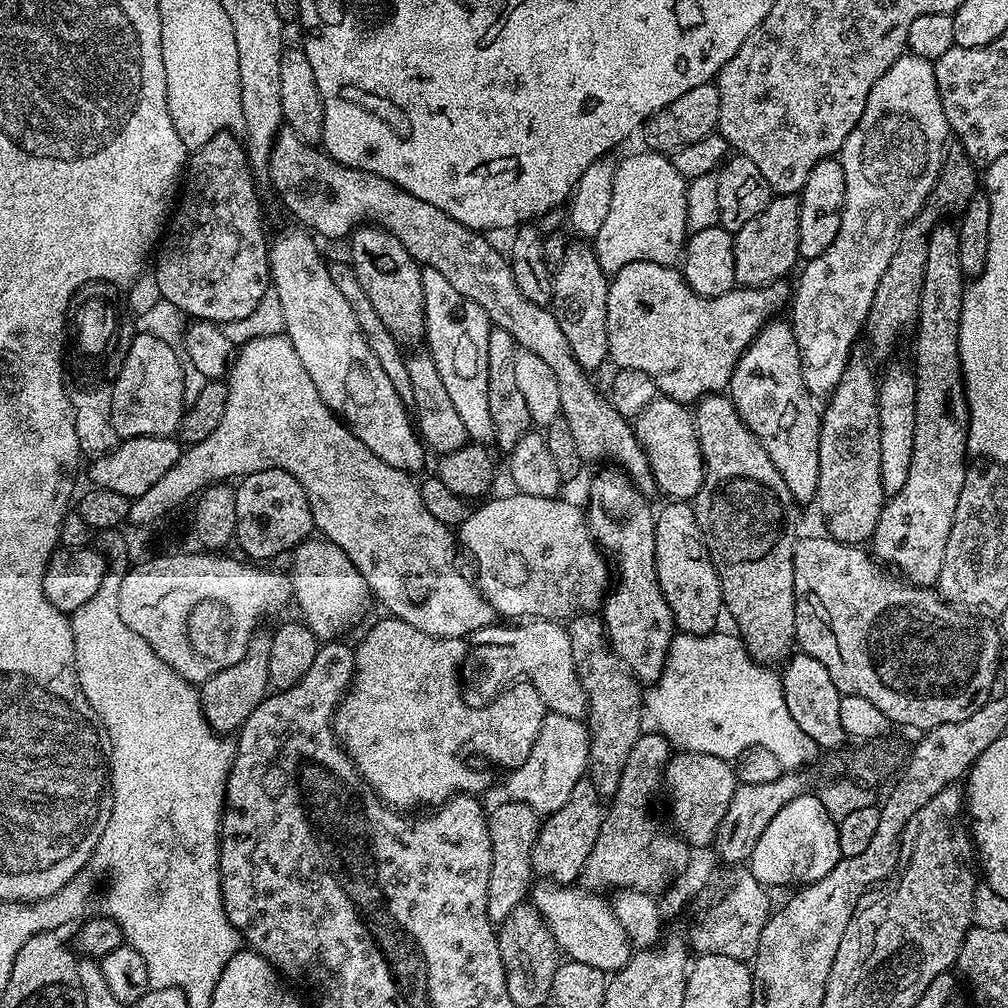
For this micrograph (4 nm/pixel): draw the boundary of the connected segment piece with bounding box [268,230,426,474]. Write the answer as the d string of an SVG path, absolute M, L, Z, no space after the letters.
M296 231L300 232L288 232L277 240L273 239L268 250L270 284L278 294L278 300L282 302L284 332L288 341L292 343L294 350L298 350L298 358L302 358L306 374L310 374L314 386L318 386L318 394L322 402L326 402L328 409L335 412L374 455L382 458L382 462L403 472L417 474L424 468L426 445L413 427L414 420L406 402L400 397L398 390L394 390L394 382L390 382L386 370L382 370L382 362L378 362L374 350L370 350L366 338L360 333L358 318L354 318L350 302L346 302L346 298L342 298L342 290L334 286L328 273L328 264L316 249L317 241L307 231Z

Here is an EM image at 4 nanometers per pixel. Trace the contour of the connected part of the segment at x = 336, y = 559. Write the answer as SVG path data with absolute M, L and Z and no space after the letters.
M309 538L297 544L291 553L292 568L288 570L288 577L292 586L292 597L294 604L300 607L303 623L308 625L309 630L316 635L317 641L336 642L347 632L352 632L368 616L372 604L374 608L374 597L372 591L368 589L366 578L350 562L350 558L338 546L334 546L323 538Z

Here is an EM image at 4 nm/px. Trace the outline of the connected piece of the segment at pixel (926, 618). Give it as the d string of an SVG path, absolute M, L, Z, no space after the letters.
M822 534L806 538L802 536L797 539L792 555L792 565L794 566L796 644L801 653L822 662L841 696L867 698L869 702L874 702L874 706L878 706L878 710L882 710L882 714L886 714L886 718L893 725L905 724L908 728L927 730L934 726L942 726L946 722L962 722L970 718L970 714L981 708L993 695L992 687L996 684L996 671L1000 668L1000 640L996 637L995 630L975 628L964 617L967 615L959 607L949 604L935 587L911 583L893 574L885 565L873 559L863 547L844 544L841 540L835 540Z

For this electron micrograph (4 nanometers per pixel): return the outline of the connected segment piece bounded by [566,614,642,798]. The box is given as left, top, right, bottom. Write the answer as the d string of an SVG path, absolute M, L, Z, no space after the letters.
M577 614L567 621L566 627L570 654L574 654L574 670L588 699L586 723L590 734L590 758L586 776L602 798L610 798L618 790L626 758L630 758L630 750L634 750L634 742L642 734L642 685L616 657L599 615Z

